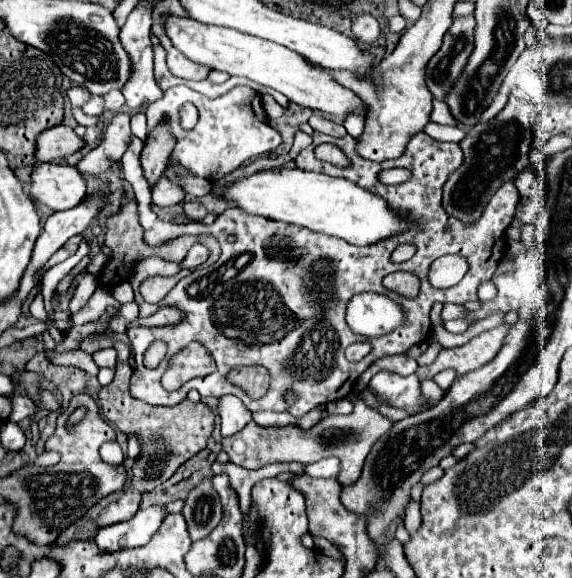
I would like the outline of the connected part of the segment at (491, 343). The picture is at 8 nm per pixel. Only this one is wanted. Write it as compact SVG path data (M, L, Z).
M498 325L490 331L484 331L482 335L474 337L472 341L468 341L462 347L454 347L454 349L442 349L438 353L438 357L434 359L434 363L426 365L426 367L418 367L416 375L422 379L430 379L436 373L444 371L444 369L454 369L458 375L470 373L474 369L484 367L488 361L492 361L496 357L496 353L502 347L502 341L508 333L508 325Z

